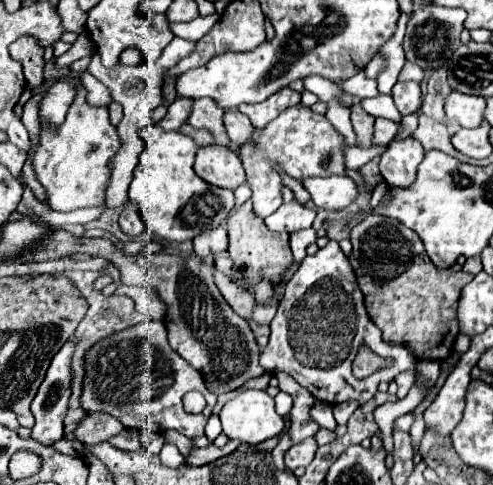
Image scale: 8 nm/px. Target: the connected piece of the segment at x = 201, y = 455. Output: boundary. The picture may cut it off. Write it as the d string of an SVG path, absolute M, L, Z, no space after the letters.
M230 440L224 448L216 448L214 444L210 444L210 446L206 446L206 448L194 448L194 450L190 450L186 462L192 464L192 466L204 466L204 464L210 464L210 462L222 458L222 456L228 456L228 454L234 452L238 446L240 446L238 440Z

